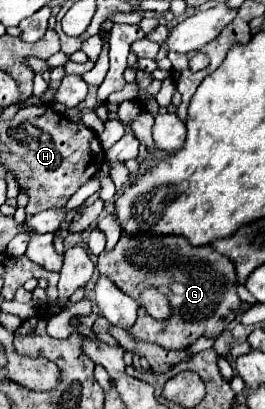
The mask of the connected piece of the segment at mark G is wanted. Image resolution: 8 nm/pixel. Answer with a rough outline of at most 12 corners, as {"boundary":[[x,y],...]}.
{"boundary":[[122,234],[100,274],[138,300],[132,338],[182,350],[236,318],[234,264],[186,238]]}

